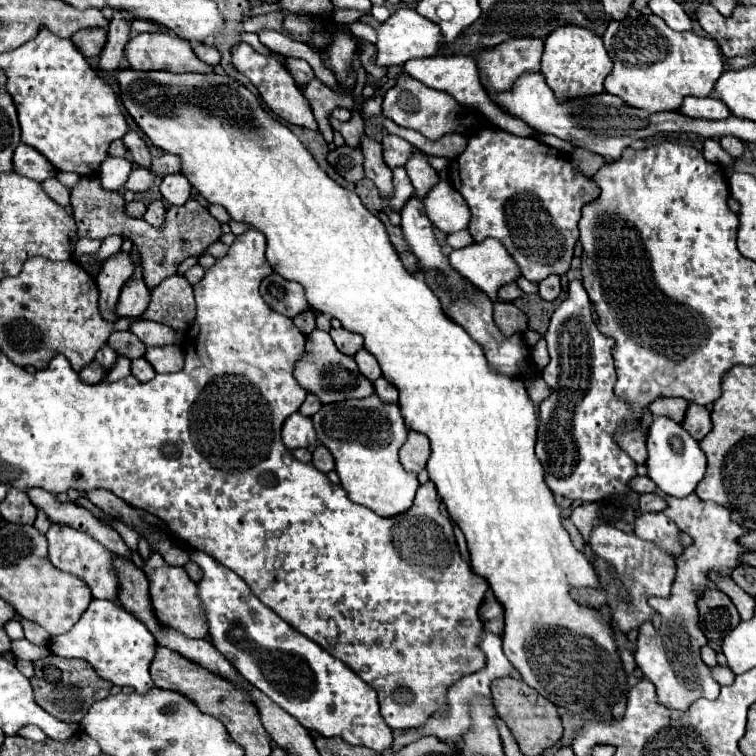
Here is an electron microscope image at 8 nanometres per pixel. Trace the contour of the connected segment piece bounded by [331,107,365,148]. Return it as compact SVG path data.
M357 107L352 111L351 120L347 120L347 122L339 122L339 120L331 118L331 126L343 134L345 144L351 146L351 148L353 148L353 146L357 148L357 146L359 146L359 136L365 134L363 118L361 118L361 114Z

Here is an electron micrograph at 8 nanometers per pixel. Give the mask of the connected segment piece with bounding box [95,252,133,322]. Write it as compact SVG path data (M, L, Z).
M119 252L117 256L109 258L101 266L101 272L97 274L95 280L99 288L99 312L105 322L119 320L115 306L117 306L121 288L131 278L131 274L133 274L133 262L125 252Z

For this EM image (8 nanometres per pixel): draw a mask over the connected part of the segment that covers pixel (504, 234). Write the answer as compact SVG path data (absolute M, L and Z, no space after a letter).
M483 128L469 138L467 150L449 162L447 180L453 188L461 192L471 210L469 232L475 242L483 242L485 238L499 240L507 252L513 256L521 274L531 282L541 282L549 274L565 274L571 266L573 248L579 240L577 222L581 218L583 204L595 200L599 196L599 188L591 182L591 178L581 176L565 154L559 150L535 140L535 138L519 138L501 128Z

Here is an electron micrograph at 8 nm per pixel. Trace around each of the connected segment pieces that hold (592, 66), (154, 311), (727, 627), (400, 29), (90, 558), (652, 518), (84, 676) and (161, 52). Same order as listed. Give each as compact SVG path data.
M565 24L555 28L545 38L545 52L541 58L541 72L547 80L547 86L553 88L555 96L559 100L567 100L573 96L589 96L589 94L599 94L603 90L603 80L611 72L611 58L603 46L603 40L587 30L579 28L575 24Z
M171 276L151 292L151 304L141 316L171 326L173 330L187 330L195 320L193 286L185 276Z
M707 588L699 594L697 610L699 626L711 642L723 640L741 622L731 598L715 588Z
M399 8L389 20L377 28L377 64L379 66L403 66L411 58L429 58L437 54L441 40L441 28L429 18L417 14L413 8Z
M51 524L45 536L49 542L49 558L59 570L75 574L81 580L85 580L87 586L91 588L93 598L113 600L113 602L119 598L119 576L115 574L115 566L113 566L115 554L111 550L99 544L91 534L63 524Z
M647 512L635 520L635 534L641 540L655 542L657 546L665 548L673 556L683 554L683 544L679 540L679 528L673 520L669 520L663 512Z
M49 654L41 660L33 662L35 674L31 678L31 686L35 692L35 702L47 710L51 716L63 722L81 722L87 714L89 706L97 700L103 700L111 692L111 682L103 680L93 666L85 660L69 660L55 654Z
M139 32L133 34L131 40L127 42L125 48L125 58L131 66L131 70L143 72L143 70L167 70L167 72L201 72L201 74L209 74L213 68L207 66L205 62L201 62L193 50L191 44L187 40L177 38L173 32Z

